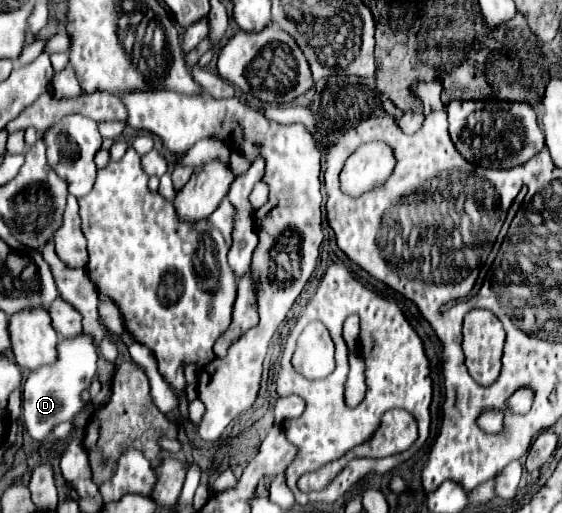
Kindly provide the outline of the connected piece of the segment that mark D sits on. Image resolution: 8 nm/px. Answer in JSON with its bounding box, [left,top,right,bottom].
[23,332,97,442]

